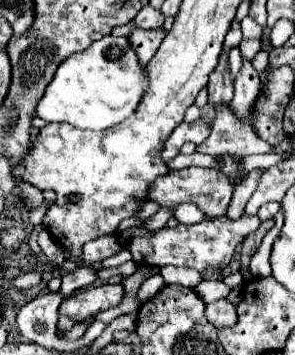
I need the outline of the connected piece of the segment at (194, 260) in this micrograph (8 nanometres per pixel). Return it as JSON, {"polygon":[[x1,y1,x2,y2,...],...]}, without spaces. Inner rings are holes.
{"polygon":[[258,215,252,217,240,217,238,221,230,221,228,217,220,217,218,221,200,221,196,225,180,225,180,227,164,227,156,231,156,235,144,235,144,237,132,237,128,241,128,251,132,253,132,259,136,265,146,267,164,267,164,265,184,265,192,267,196,271,204,271,208,265,226,267,234,255,236,243,242,243,248,233,256,231,260,225]]}

